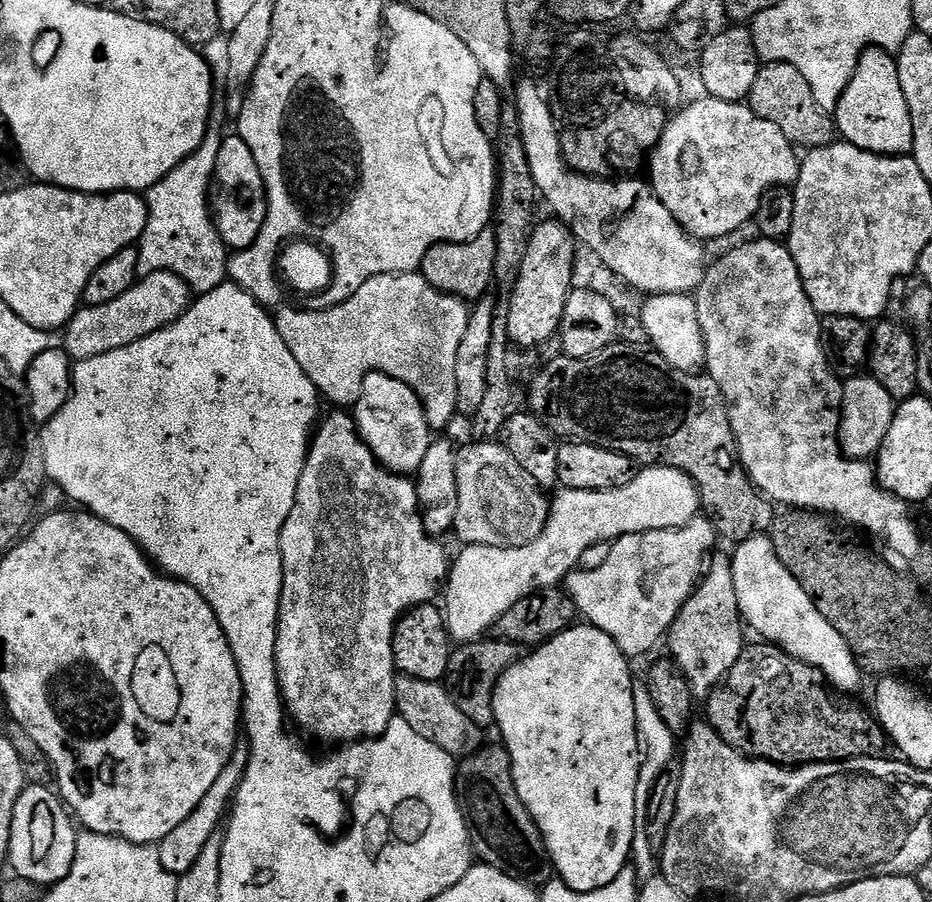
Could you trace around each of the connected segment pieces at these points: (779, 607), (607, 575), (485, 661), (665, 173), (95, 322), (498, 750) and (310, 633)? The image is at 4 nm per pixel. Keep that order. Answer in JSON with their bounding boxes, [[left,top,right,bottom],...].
[[730,535,862,694],[566,518,718,658],[442,638,522,729],[650,95,802,242],[62,272,193,361],[456,743,553,886],[276,372,450,746]]

